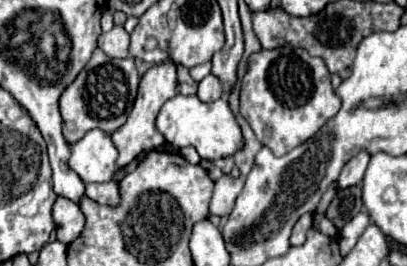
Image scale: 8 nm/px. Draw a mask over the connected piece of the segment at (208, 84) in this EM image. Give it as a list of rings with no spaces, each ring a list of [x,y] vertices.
[[[208,75],[208,77],[204,77],[204,79],[198,83],[198,97],[200,97],[200,101],[210,103],[210,101],[220,99],[222,95],[224,95],[224,91],[222,91],[222,85],[220,85],[218,77]]]

